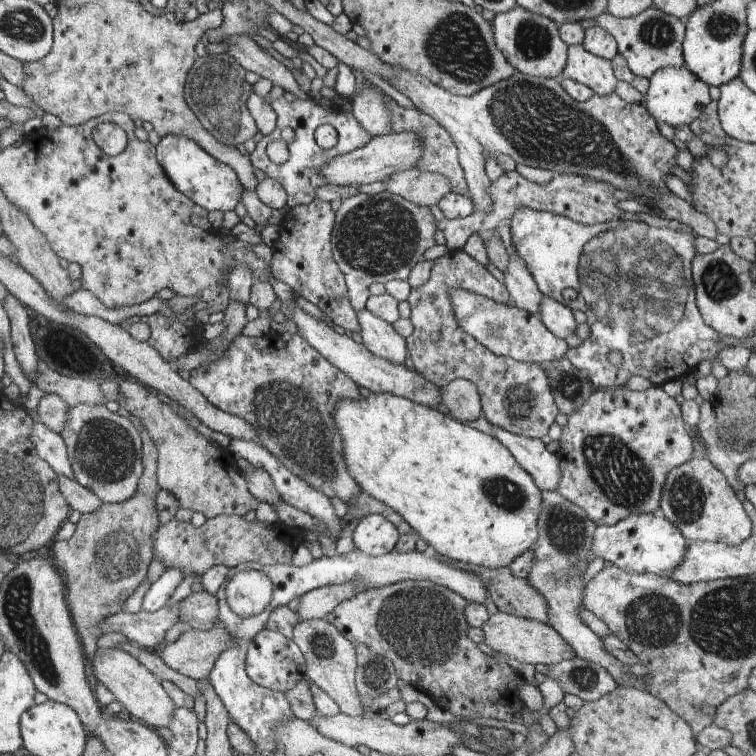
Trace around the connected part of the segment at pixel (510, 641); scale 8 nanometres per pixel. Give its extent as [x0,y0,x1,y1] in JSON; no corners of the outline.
[481,611,577,665]

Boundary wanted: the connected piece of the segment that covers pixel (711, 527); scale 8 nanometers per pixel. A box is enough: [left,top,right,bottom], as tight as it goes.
[659,456,752,542]

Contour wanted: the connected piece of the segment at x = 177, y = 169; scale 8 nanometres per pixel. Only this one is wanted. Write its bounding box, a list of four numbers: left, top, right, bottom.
[158,134,242,211]

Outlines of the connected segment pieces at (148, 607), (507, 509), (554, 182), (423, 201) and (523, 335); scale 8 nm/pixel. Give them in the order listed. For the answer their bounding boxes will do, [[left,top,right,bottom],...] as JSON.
[[142,567,186,612],[334,393,542,569],[491,171,624,225],[383,168,451,207],[449,289,570,366]]

